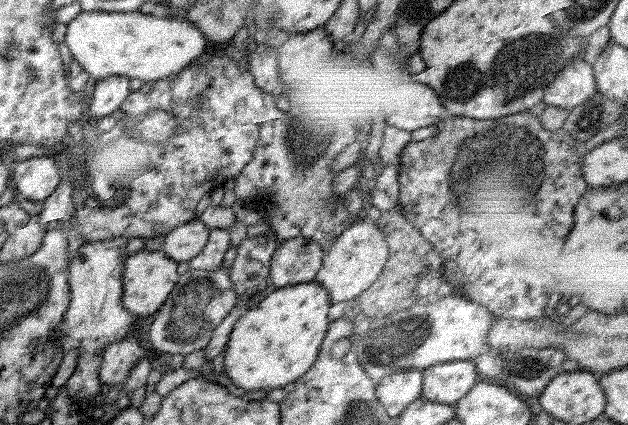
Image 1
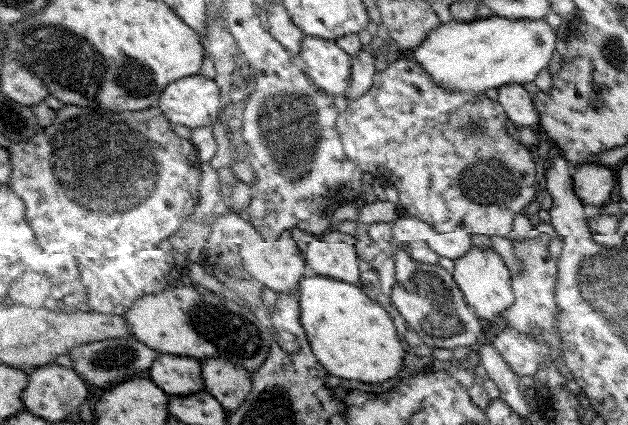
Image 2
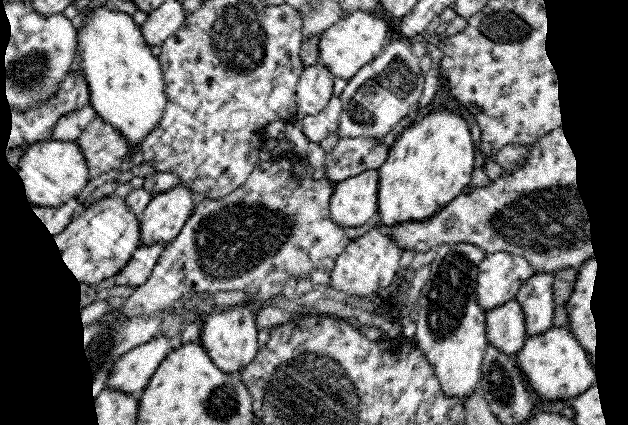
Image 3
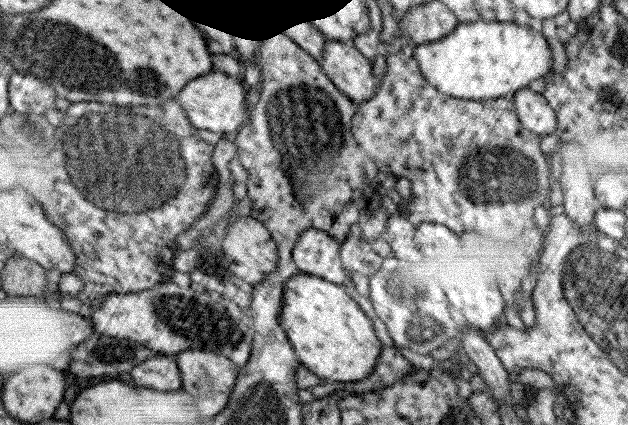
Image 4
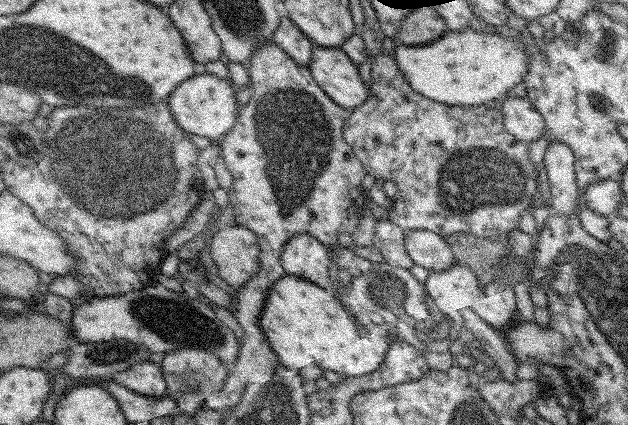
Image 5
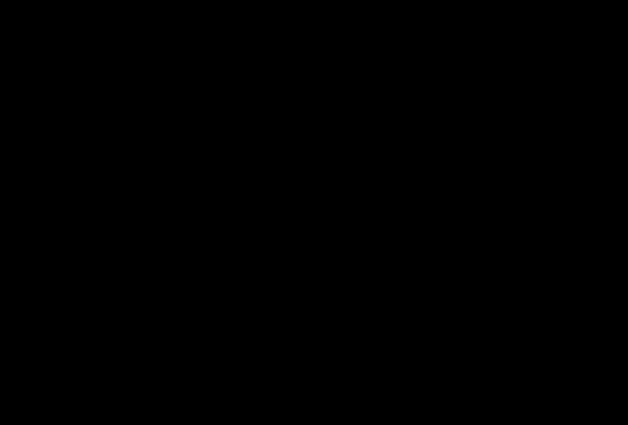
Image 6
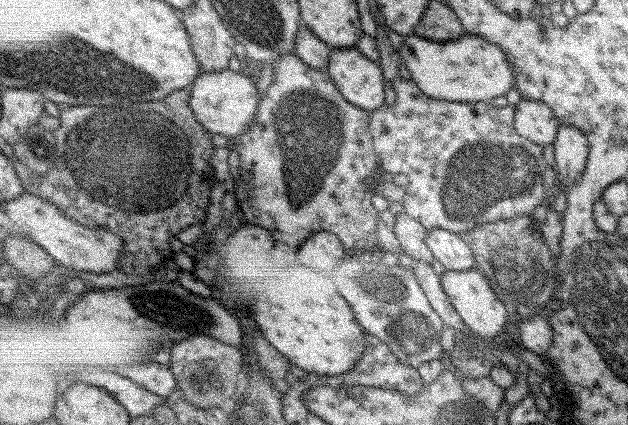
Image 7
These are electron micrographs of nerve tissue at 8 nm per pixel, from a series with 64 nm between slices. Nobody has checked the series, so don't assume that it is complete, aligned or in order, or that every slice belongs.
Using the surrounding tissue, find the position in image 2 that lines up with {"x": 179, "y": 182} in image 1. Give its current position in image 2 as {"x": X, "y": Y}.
{"x": 418, "y": 177}

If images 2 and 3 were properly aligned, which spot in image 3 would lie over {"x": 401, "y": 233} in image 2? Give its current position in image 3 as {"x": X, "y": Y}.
{"x": 311, "y": 108}

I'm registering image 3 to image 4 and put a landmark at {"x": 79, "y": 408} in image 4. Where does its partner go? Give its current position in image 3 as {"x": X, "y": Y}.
{"x": 557, "y": 397}

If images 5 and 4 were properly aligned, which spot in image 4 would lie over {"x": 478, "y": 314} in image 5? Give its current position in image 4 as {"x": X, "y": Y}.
{"x": 465, "y": 318}

